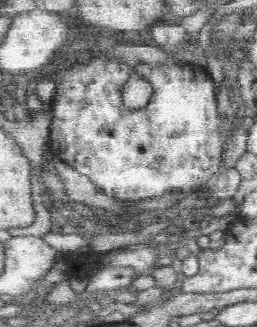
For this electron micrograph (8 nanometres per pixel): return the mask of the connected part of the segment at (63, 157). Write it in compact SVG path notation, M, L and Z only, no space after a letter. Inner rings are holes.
M96 56L85 66L66 63L53 75L53 80L55 95L50 106L53 121L49 151L56 159L88 177L108 197L136 203L178 191L201 193L204 183L222 168L222 153L239 113L233 117L218 113L214 80L199 64L150 65L142 62L129 65L118 58ZM132 75L146 79L153 87L148 105L138 111L126 108L122 101L122 89Z

